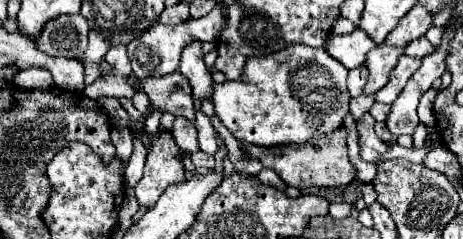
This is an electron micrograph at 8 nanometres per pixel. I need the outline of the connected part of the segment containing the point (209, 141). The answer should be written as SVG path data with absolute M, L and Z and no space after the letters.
M197 112L195 126L197 126L198 142L201 150L213 156L217 152L217 142L215 142L215 128L213 128L211 120L203 112Z

